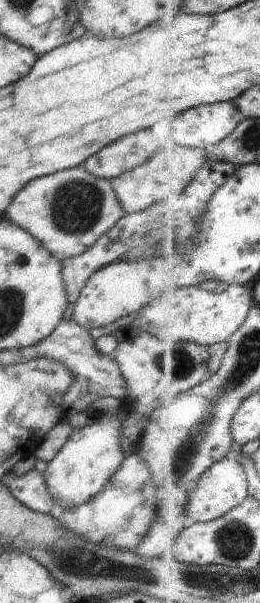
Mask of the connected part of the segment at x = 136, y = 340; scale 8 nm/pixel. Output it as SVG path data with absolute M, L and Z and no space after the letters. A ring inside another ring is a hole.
M132 325L112 331L110 335L118 342L112 358L118 363L120 372L126 380L125 397L138 401L138 403L132 403L132 409L142 413L146 418L160 403L168 399L176 401L180 395L193 390L210 377L211 346L196 342L172 343L166 339L158 340L151 333ZM172 369L180 369L180 371L172 371Z

